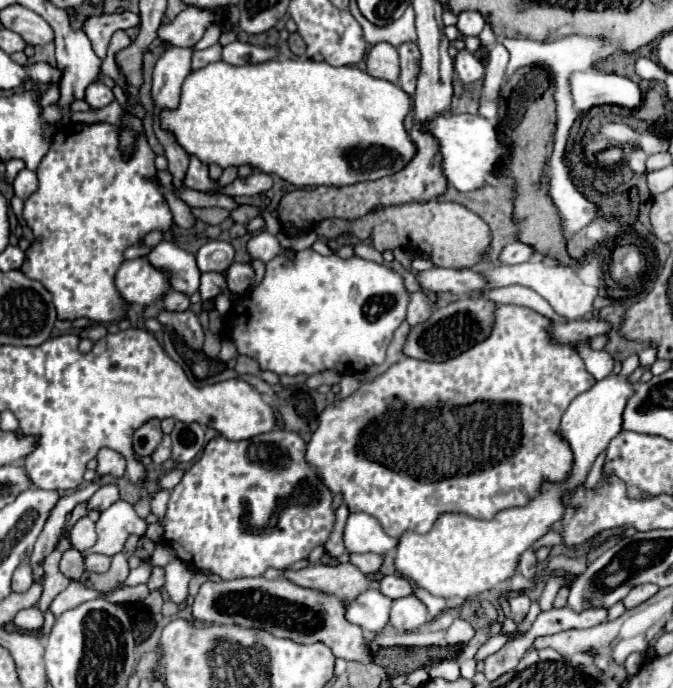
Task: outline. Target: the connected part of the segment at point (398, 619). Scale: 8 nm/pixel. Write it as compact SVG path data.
M416 596L394 600L390 610L390 624L396 630L416 630L428 622L428 608Z

